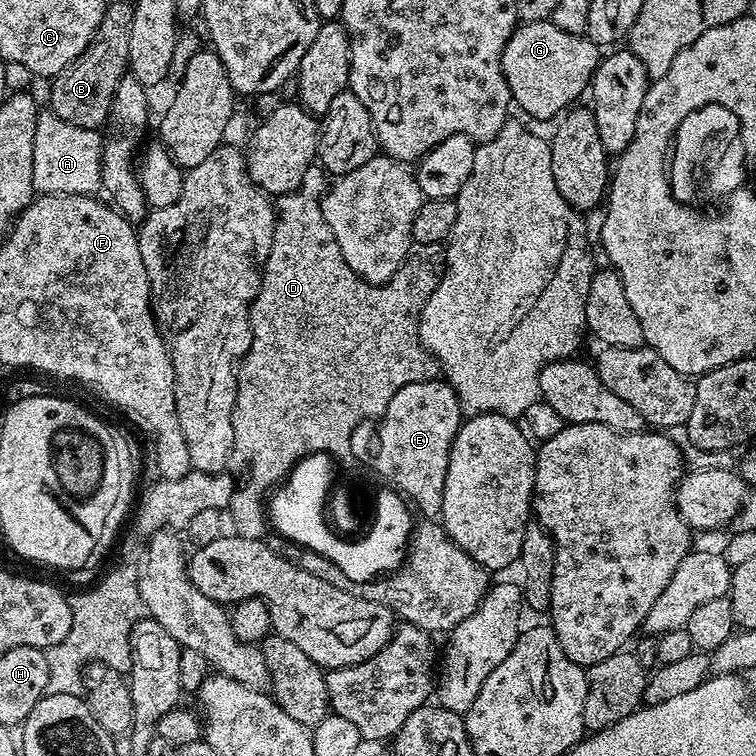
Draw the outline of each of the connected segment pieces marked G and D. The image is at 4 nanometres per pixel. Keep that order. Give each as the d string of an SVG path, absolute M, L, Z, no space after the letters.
M551 20L542 22L521 23L512 32L512 37L506 42L502 50L502 74L508 83L512 95L513 105L521 108L528 118L550 118L560 116L565 110L573 107L580 95L589 91L592 75L596 72L596 65L602 59L601 49L588 39L587 35L575 36L566 34L566 30L558 30Z
M310 167L306 170L304 182L297 191L279 197L272 249L260 277L260 289L256 297L252 299L252 308L248 312L252 323L250 350L240 361L236 373L236 401L232 411L232 425L238 433L238 444L243 455L256 452L256 476L260 476L260 480L268 480L272 489L275 489L285 479L304 456L313 455L315 452L325 452L333 458L341 458L340 456L346 455L348 447L350 447L349 452L353 447L352 431L363 420L373 419L372 421L375 421L383 416L386 406L390 406L390 398L394 398L394 394L398 394L398 390L402 390L402 386L410 386L414 382L423 380L435 380L441 375L439 364L429 357L420 344L420 315L422 306L426 306L426 298L430 298L430 294L434 294L440 281L440 275L444 273L445 249L439 244L413 243L412 251L404 259L404 264L386 283L382 285L366 283L361 276L354 274L354 270L350 270L350 266L346 266L335 240L332 239L332 233L324 225L317 197L308 196L311 192L320 194L325 191L326 180L324 184L323 179L325 180L325 177L319 167Z

